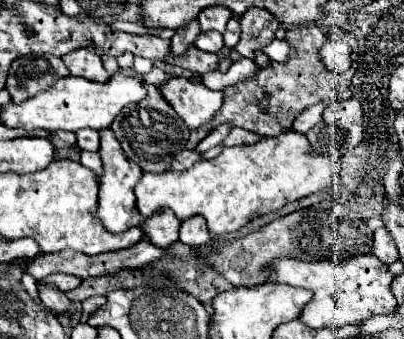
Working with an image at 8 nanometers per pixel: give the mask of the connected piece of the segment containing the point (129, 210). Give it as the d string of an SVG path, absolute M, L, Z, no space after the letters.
M110 128L100 130L100 150L98 150L104 166L104 174L100 180L100 198L98 198L98 214L106 230L128 230L130 226L140 226L140 212L136 208L136 196L134 186L142 178L142 170L136 162L124 156L124 150L120 142L116 140L114 132Z

